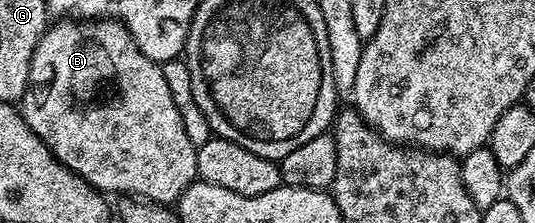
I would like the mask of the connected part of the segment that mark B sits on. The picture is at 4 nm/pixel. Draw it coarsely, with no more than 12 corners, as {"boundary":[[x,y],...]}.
{"boundary":[[59,19],[25,123],[104,194],[170,206],[197,146],[114,19]]}

